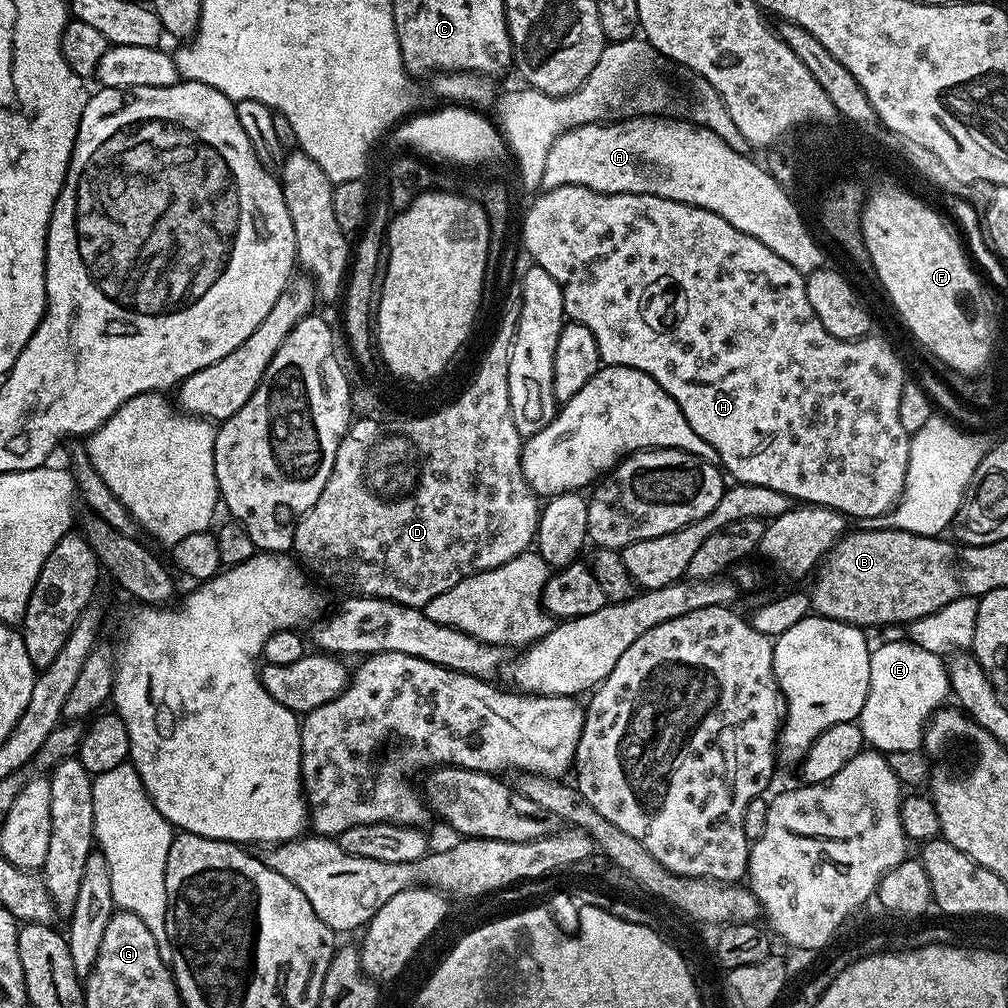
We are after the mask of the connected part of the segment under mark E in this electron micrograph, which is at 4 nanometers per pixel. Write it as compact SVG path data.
M888 640L871 649L870 686L858 723L869 749L883 752L917 750L924 742L924 728L939 708L950 700L948 665L941 653L903 640Z

